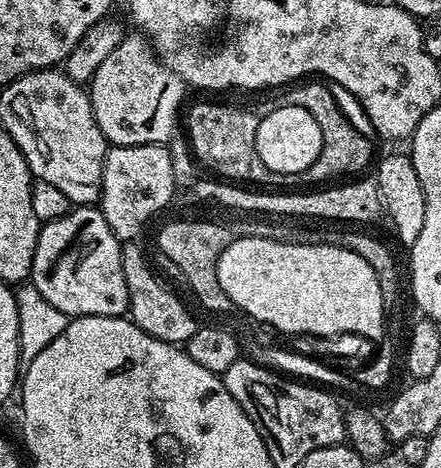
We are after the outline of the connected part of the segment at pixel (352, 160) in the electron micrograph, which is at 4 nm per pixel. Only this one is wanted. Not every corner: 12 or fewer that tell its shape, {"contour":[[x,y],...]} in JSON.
{"contour":[[326,82],[291,87],[322,145],[307,185],[365,173],[374,148]]}

